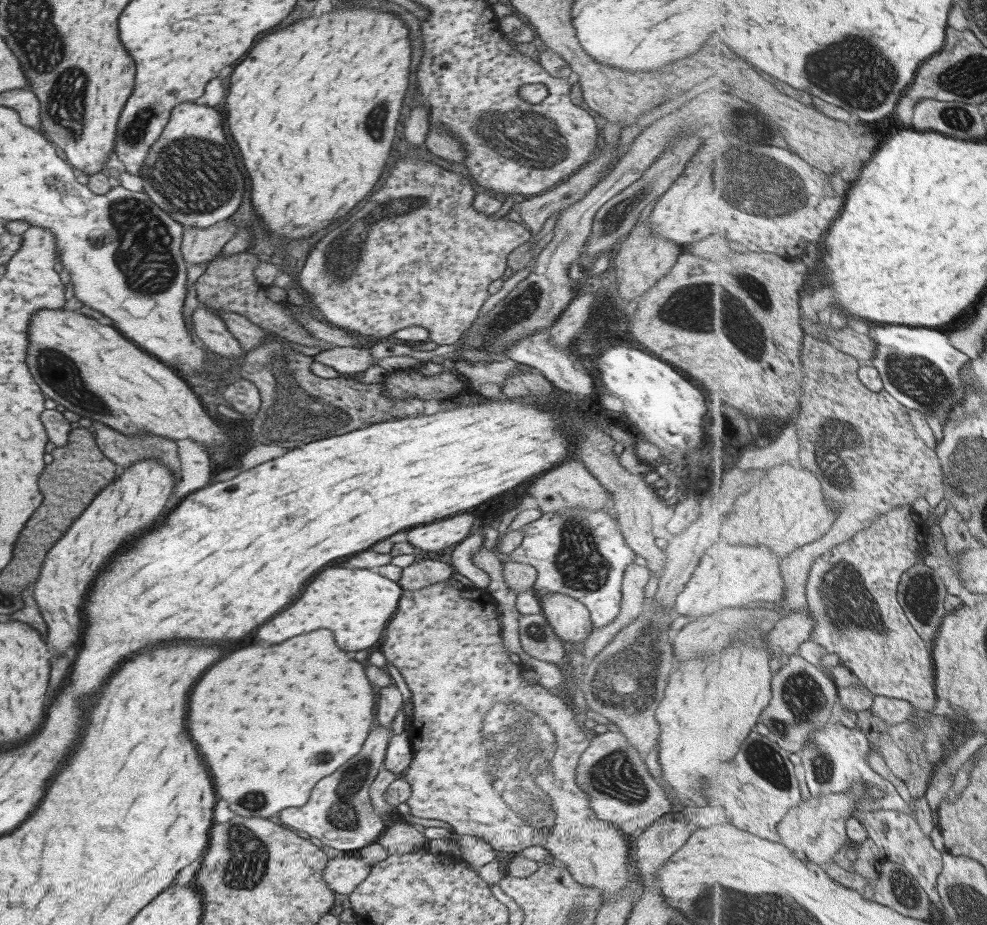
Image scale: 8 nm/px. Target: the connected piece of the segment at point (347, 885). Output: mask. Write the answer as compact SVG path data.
M338 855L328 859L322 876L324 882L340 894L350 894L358 884L362 883L371 871L371 865L360 858Z

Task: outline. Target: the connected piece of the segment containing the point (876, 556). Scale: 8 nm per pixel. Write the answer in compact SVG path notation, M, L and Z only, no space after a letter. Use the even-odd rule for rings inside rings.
M914 506L893 509L886 516L881 516L873 526L856 533L834 550L824 552L812 567L808 596L812 615L816 618L812 641L826 646L828 653L837 654L841 663L876 696L906 699L916 707L932 709L938 696L937 679L934 679L935 657L924 637L912 625L899 599L904 574L918 564L920 553L928 547L927 531L927 522L920 512L914 510Z

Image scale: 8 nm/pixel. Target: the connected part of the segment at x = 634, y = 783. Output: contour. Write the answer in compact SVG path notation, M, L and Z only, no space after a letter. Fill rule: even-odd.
M621 731L599 734L590 740L590 746L579 759L576 770L576 783L582 791L590 796L590 807L596 811L598 818L608 820L618 827L626 837L635 830L645 830L656 819L670 812L671 801L660 787L660 783L650 775L644 758L639 750L626 741L626 735Z

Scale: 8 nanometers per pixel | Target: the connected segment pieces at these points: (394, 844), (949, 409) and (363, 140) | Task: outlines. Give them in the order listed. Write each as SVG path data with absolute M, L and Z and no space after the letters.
M398 822L388 826L386 832L376 842L380 843L390 855L403 855L413 853L427 839L424 833L414 828L414 824Z
M868 324L878 343L878 356L873 364L882 376L884 388L904 406L928 414L930 424L936 424L938 432L943 432L938 438L944 439L954 408L964 404L968 396L968 383L962 372L971 364L970 356L952 346L944 332L932 328Z
M359 5L352 8L334 8L332 12L304 18L278 32L264 34L256 42L256 46L248 52L244 62L240 62L232 72L224 112L226 112L230 136L236 140L242 152L244 164L248 168L248 174L252 178L254 210L260 216L260 220L266 224L270 234L278 238L310 236L326 228L328 224L336 222L338 218L342 218L342 214L348 214L366 194L372 192L372 188L382 176L382 170L389 157L388 150L396 137L396 124L400 118L402 102L410 86L410 72L412 72L412 40L410 40L410 28L406 26L406 22L398 14L373 11L370 8L360 8Z

